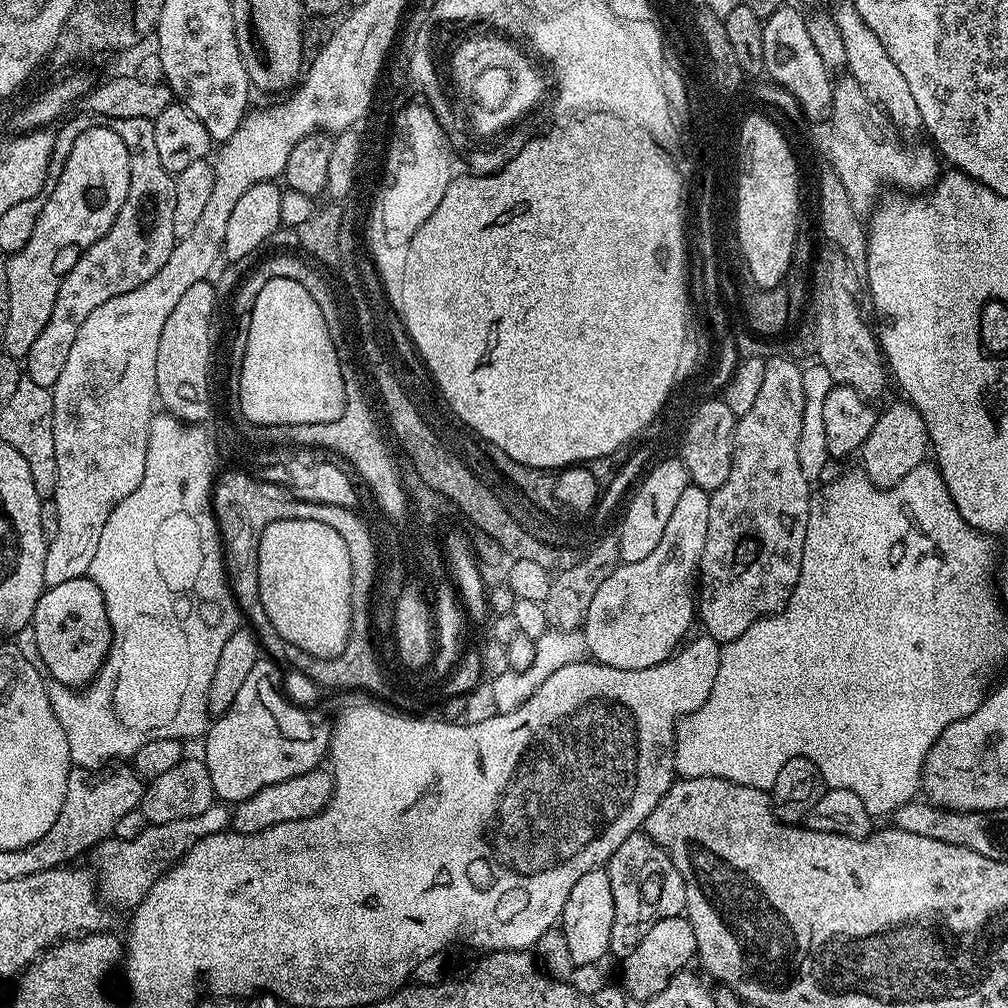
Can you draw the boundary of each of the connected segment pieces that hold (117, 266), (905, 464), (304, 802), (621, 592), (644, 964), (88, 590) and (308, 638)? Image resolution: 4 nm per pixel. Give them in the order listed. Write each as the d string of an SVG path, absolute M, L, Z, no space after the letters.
M118 118L110 124L114 134L126 142L126 150L130 154L130 190L112 229L105 234L103 240L89 247L92 256L100 256L100 272L104 272L104 276L112 276L112 284L116 284L116 292L120 294L142 286L142 282L150 282L150 278L154 278L154 274L166 266L177 241L174 234L174 176L162 166L162 157L158 155L158 146L154 143L155 125L155 120L146 118Z
M909 401L892 403L877 415L874 429L860 451L862 470L873 485L881 490L895 488L902 478L927 457L930 441L925 420L920 411Z
M318 767L306 774L298 774L294 778L286 778L282 782L274 782L270 786L258 790L258 794L239 801L231 809L230 828L231 831L238 834L258 834L270 826L278 826L282 822L305 820L319 814L328 805L331 797L331 771Z
M689 482L653 552L642 562L621 563L598 586L582 625L584 643L595 663L618 670L646 670L681 647L692 620L694 624L694 581L709 527L710 494Z
M687 915L662 918L662 922L658 922L658 926L652 927L650 934L646 934L646 938L642 938L642 942L638 942L638 946L634 946L632 953L623 957L622 987L633 1001L643 1002L654 998L654 994L658 994L658 990L663 990L666 982L670 982L670 978L674 978L679 972L683 972L689 967L688 959L693 959L695 956L696 939Z
M88 576L45 587L36 613L32 616L30 632L36 635L39 663L46 672L48 667L47 675L55 683L65 686L87 685L96 679L97 672L103 668L104 661L108 659L108 647L112 645L112 627L106 614L102 590L98 590Z
M307 518L266 526L258 546L258 578L266 618L286 643L319 660L342 654L352 633L352 575L346 542L336 531Z

